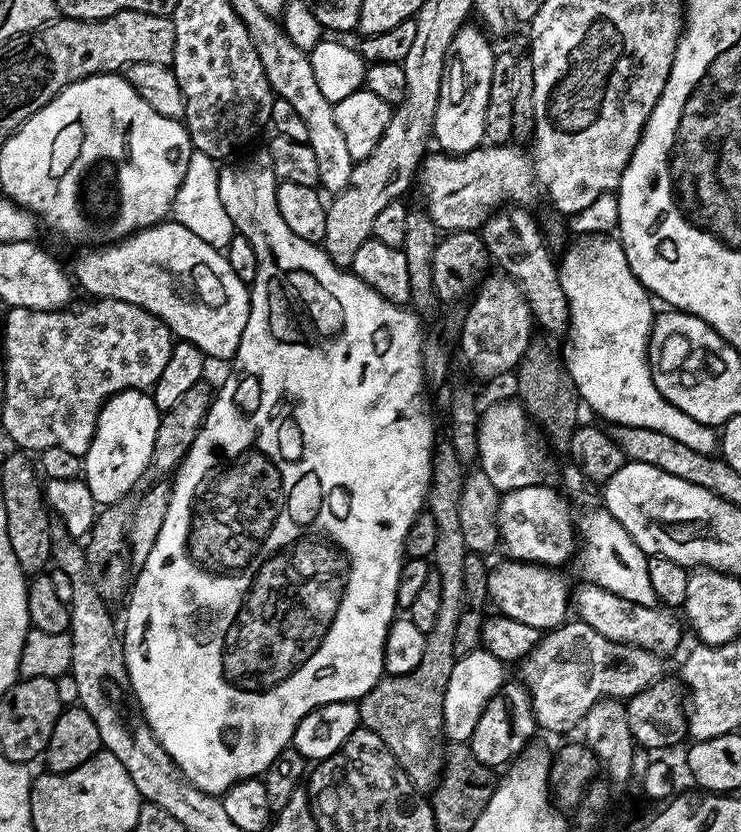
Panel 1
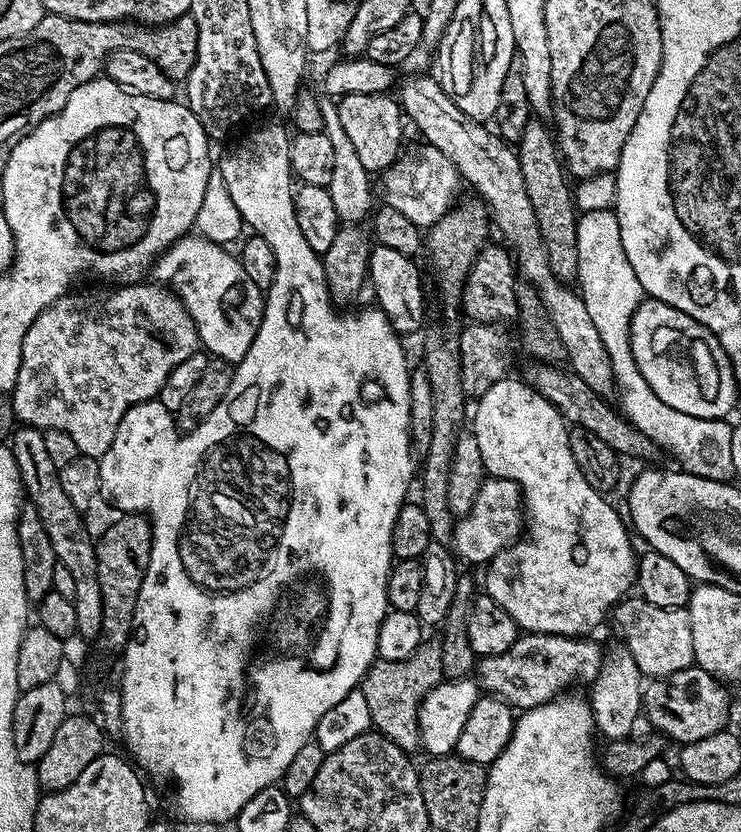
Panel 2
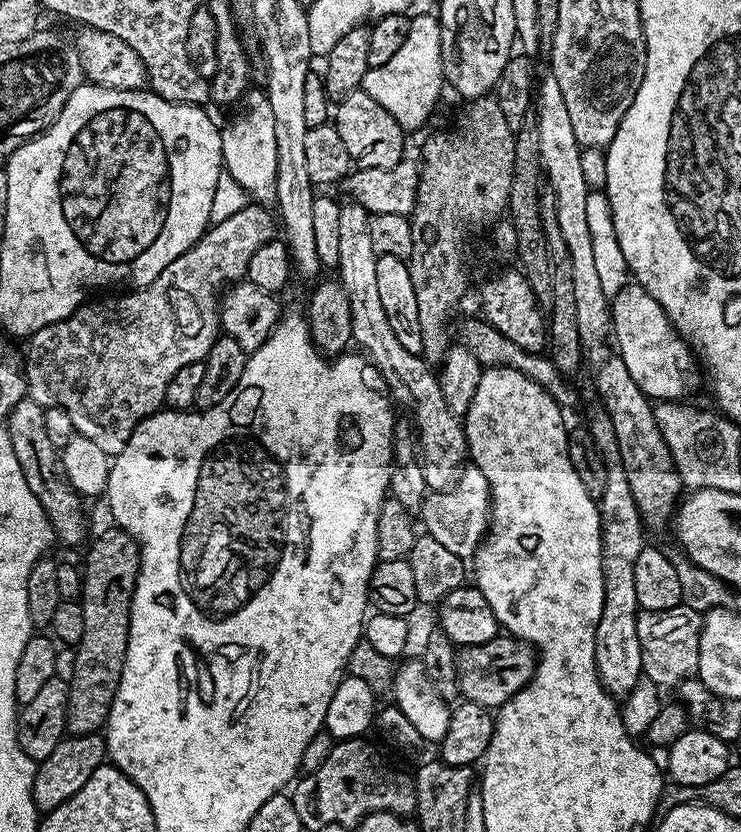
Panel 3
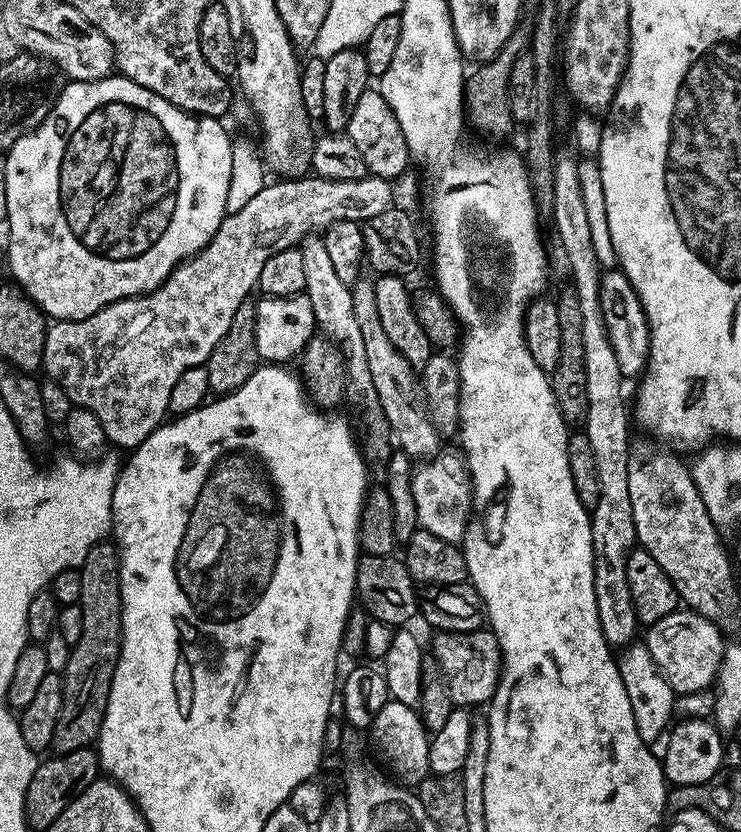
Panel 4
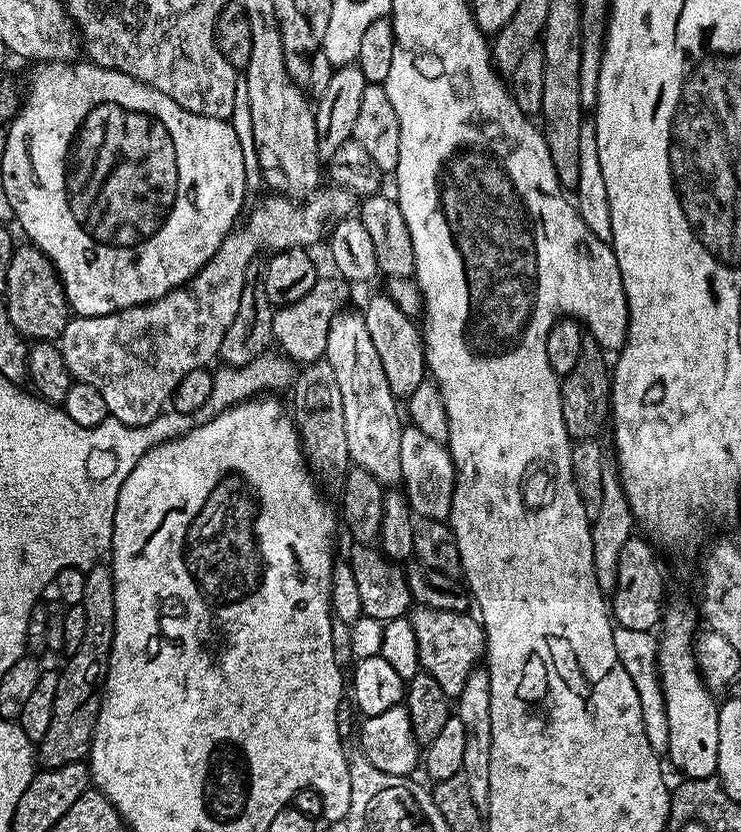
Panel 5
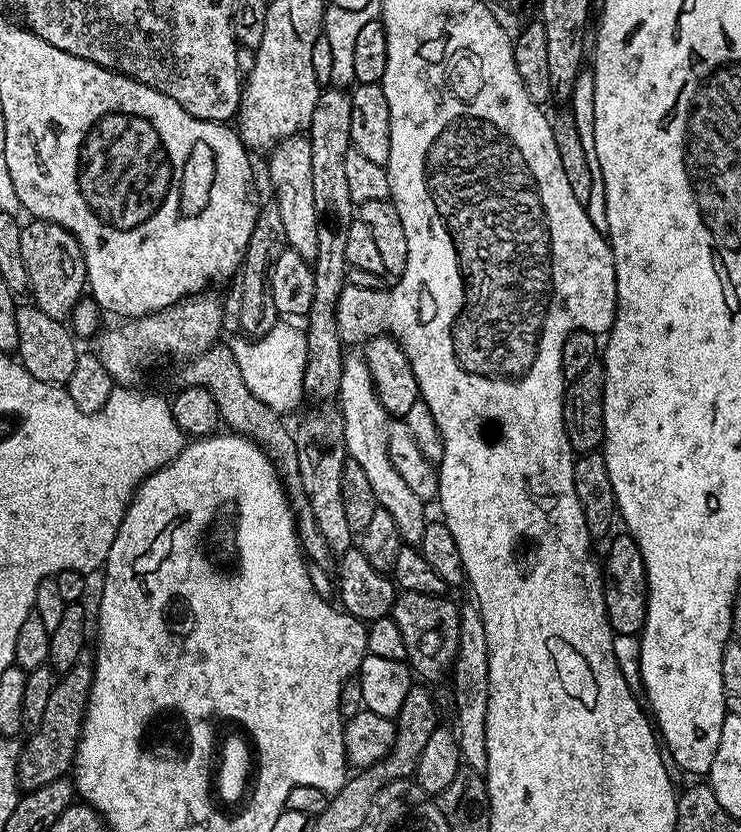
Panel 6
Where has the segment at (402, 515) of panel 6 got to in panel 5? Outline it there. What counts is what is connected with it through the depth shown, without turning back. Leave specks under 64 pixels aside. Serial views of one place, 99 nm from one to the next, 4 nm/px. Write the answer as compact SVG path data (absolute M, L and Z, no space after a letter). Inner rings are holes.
M341 311L328 325L322 355L330 370L334 370L334 378L338 378L342 390L348 459L355 467L374 474L380 484L396 486L402 481L402 458L398 454L398 446L402 446L402 412L396 409L398 397L390 390L390 382L386 382L382 358L374 350L363 315L359 311L348 311Z

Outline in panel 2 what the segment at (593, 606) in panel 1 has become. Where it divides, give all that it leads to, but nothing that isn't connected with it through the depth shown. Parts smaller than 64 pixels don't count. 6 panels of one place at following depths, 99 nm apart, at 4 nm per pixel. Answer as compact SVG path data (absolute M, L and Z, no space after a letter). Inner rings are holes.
M625 598L616 605L610 620L616 623L616 632L625 648L630 650L638 670L648 678L665 677L675 671L686 670L694 664L694 634L690 630L690 618L687 608L663 608L639 598Z

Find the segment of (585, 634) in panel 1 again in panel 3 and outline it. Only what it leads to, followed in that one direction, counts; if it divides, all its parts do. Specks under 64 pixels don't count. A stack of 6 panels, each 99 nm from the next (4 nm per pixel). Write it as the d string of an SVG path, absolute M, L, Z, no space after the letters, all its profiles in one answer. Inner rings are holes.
M507 634L490 638L490 642L478 646L463 646L456 657L459 695L464 700L478 702L478 706L496 710L496 700L505 704L530 683L537 663L538 653L532 645Z

